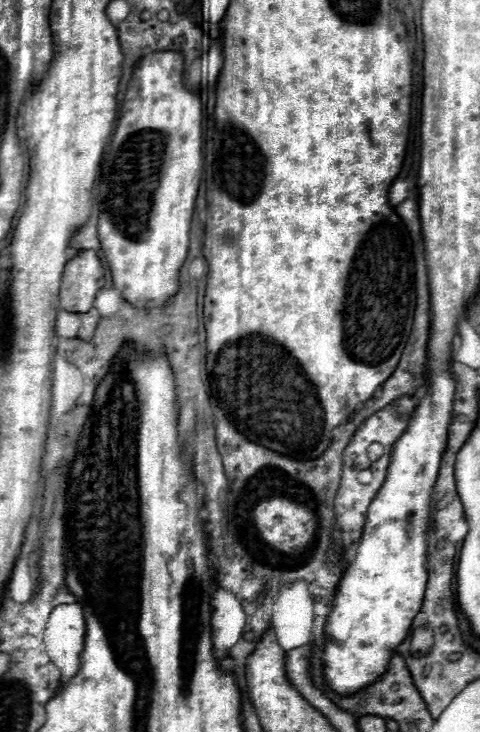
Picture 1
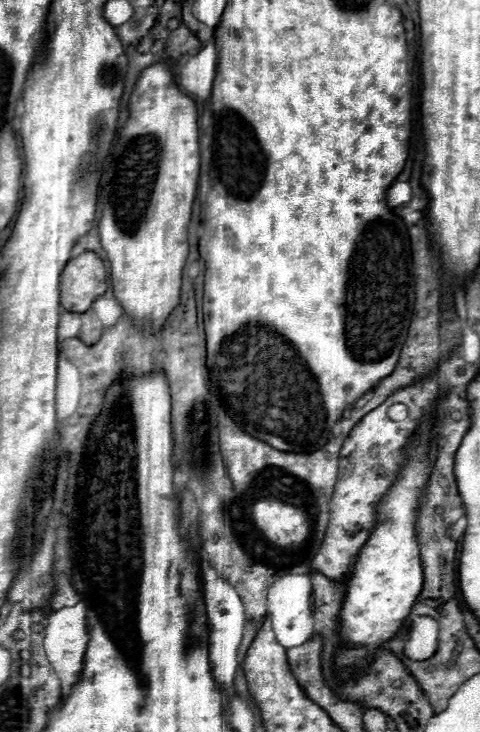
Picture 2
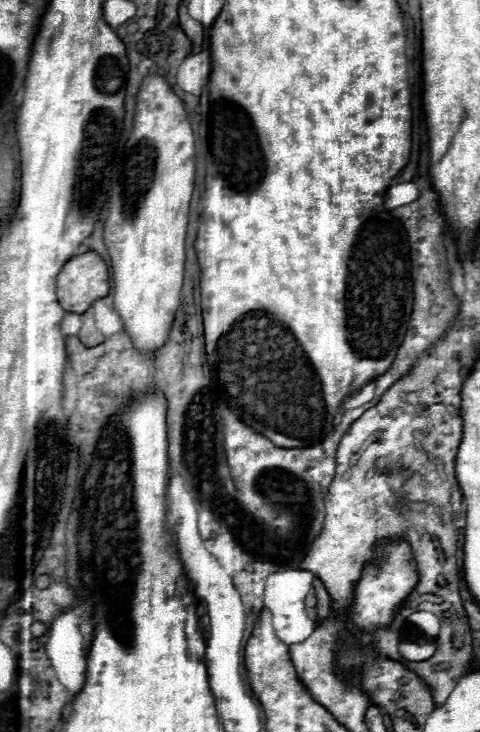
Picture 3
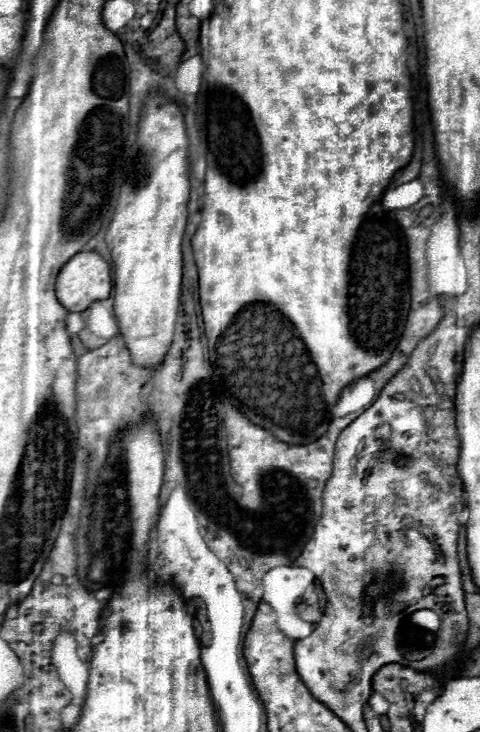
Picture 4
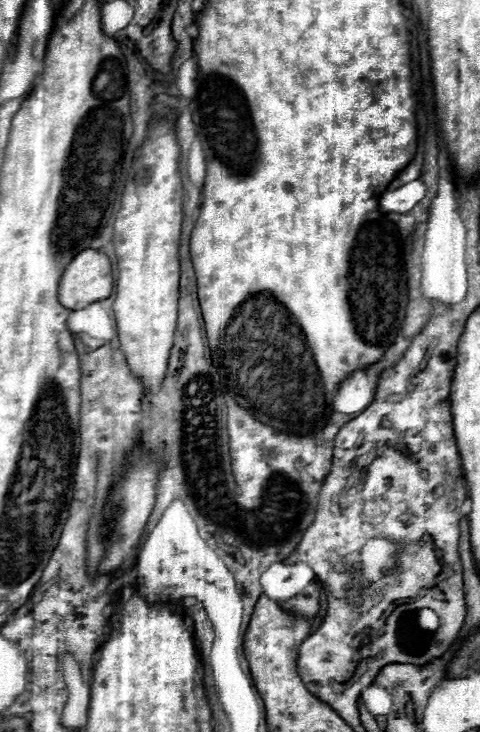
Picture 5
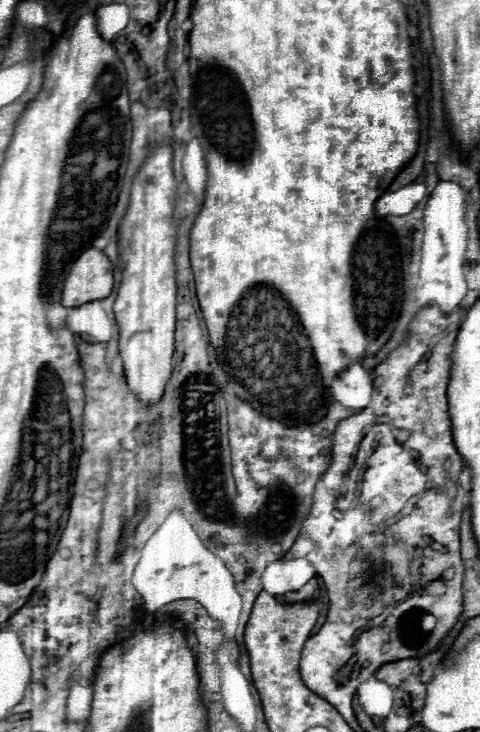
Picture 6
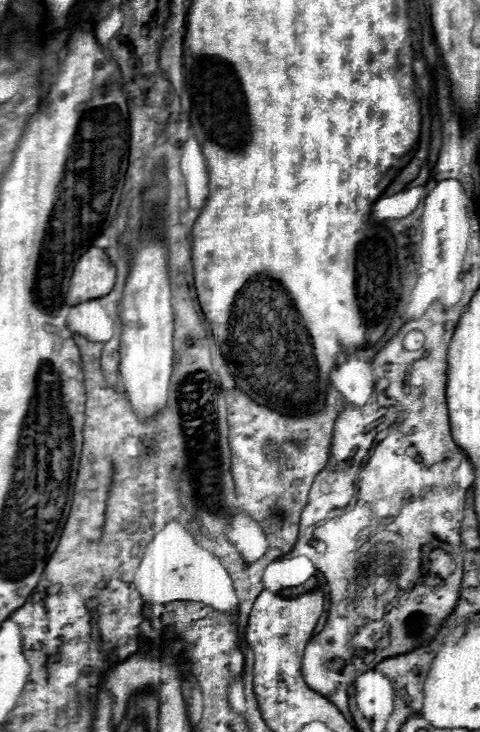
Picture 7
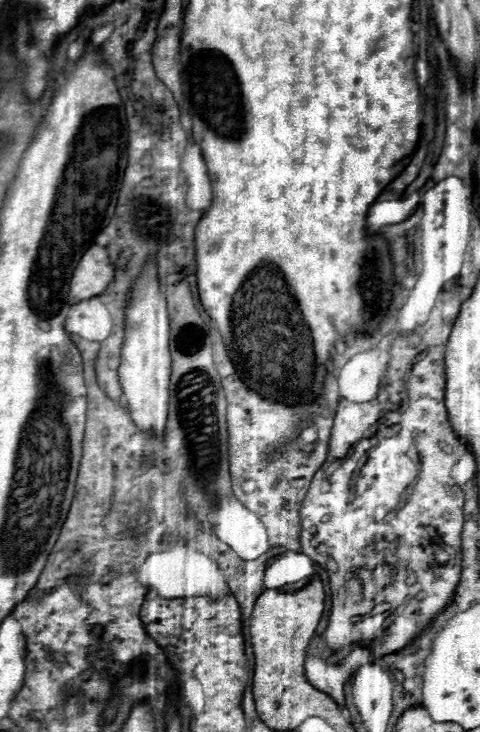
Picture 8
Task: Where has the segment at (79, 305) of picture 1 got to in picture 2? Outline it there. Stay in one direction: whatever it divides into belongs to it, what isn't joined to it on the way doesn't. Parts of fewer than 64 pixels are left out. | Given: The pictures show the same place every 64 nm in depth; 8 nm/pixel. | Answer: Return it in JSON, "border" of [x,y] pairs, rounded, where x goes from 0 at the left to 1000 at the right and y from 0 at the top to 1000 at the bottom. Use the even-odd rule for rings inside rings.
{"border":[[[200,344],[146,352],[125,377],[125,415],[142,426],[179,426],[221,399],[221,366]]]}

